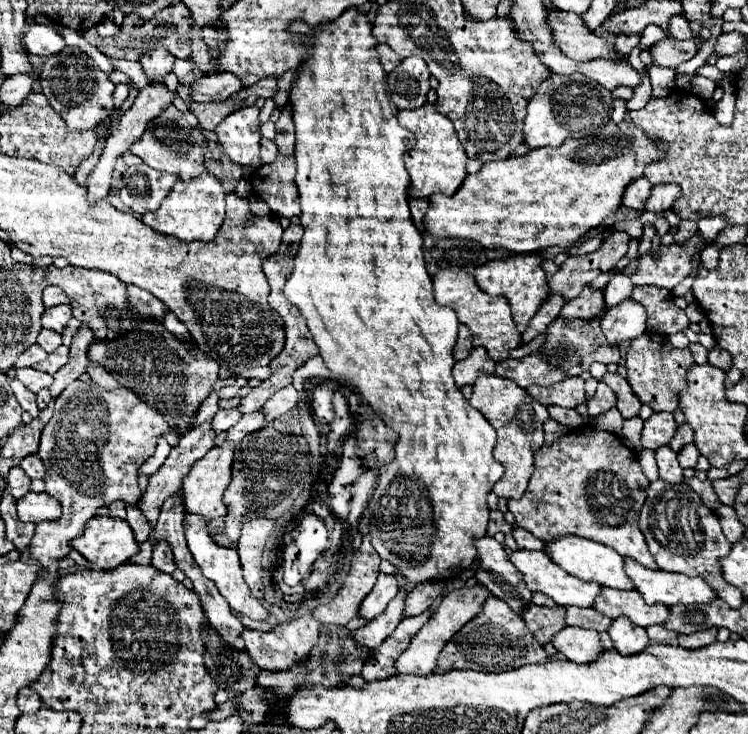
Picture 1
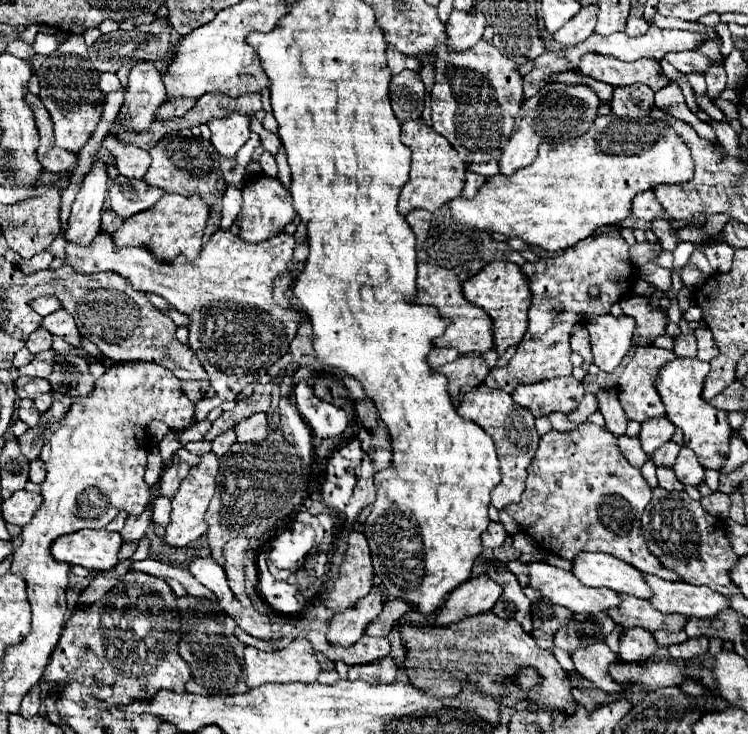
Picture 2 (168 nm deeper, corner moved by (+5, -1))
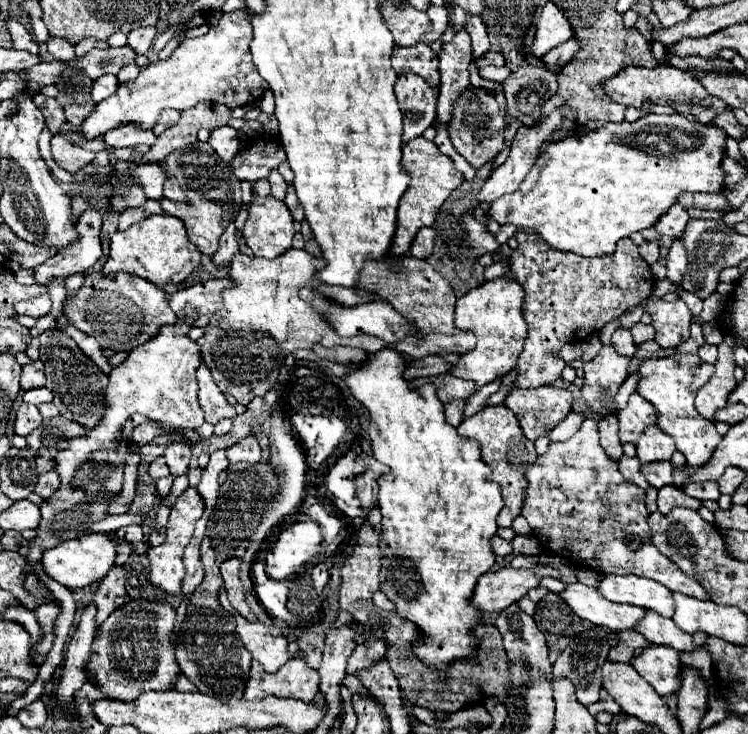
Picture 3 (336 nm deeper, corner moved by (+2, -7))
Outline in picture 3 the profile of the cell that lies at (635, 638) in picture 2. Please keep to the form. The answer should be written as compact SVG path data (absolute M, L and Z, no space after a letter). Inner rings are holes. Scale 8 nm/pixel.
M647 646L641 656L633 658L633 668L655 688L659 696L677 694L681 688L681 658L669 646Z

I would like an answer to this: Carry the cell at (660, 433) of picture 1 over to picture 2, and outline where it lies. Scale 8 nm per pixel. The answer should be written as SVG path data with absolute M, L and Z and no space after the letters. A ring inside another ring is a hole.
M650 418L642 422L642 430L640 430L642 450L646 454L652 454L656 448L668 442L672 434L674 434L674 424L668 418Z

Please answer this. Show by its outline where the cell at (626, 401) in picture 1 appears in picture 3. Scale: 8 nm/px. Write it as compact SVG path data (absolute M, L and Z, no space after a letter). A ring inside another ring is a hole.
M615 416L599 420L599 444L605 448L607 456L611 456L613 460L619 460L623 456L623 448L621 448L617 432L619 432L619 428L617 428Z

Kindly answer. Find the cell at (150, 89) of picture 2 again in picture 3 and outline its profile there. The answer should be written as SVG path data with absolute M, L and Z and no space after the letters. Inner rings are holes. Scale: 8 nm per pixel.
M125 124L125 126L119 126L111 132L107 132L103 136L103 142L105 142L105 148L109 152L109 162L115 164L117 158L113 154L113 148L127 148L127 146L135 146L135 144L153 146L155 134L151 130L139 130L139 128L133 128L131 124Z

